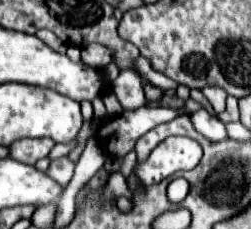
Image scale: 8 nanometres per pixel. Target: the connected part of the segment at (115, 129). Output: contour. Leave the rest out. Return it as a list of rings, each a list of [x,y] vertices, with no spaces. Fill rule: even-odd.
[[[145,105],[133,111],[123,111],[119,117],[107,119],[99,127],[99,143],[103,143],[103,147],[119,159],[133,151],[141,135],[161,123],[173,121],[175,117],[179,117],[177,109],[157,105]]]

